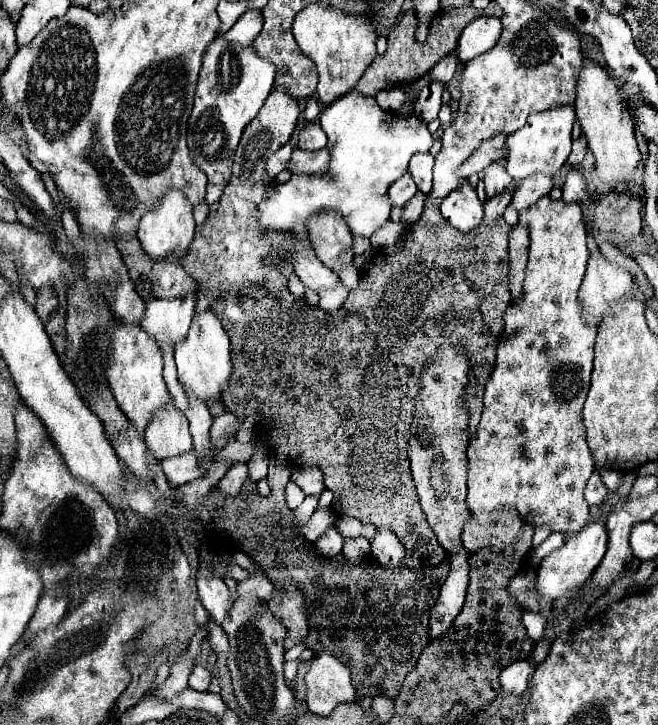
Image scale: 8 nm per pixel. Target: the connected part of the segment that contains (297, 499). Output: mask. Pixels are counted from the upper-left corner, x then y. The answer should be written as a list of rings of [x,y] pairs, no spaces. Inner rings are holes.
[[[290,482],[290,486],[286,488],[286,504],[288,504],[290,508],[298,508],[304,498],[306,498],[306,494],[304,494],[294,482]]]

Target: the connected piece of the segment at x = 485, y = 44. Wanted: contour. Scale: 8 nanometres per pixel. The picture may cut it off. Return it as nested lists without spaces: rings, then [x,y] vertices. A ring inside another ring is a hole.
[[[476,18],[472,20],[458,42],[458,60],[468,62],[488,50],[492,50],[500,38],[502,22],[498,18]]]

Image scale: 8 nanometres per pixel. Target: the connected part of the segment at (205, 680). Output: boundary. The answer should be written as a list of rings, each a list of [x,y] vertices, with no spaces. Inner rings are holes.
[[[194,666],[192,674],[190,674],[190,680],[188,680],[188,686],[192,690],[198,690],[198,692],[206,692],[208,686],[210,686],[210,672],[204,668],[204,666]]]

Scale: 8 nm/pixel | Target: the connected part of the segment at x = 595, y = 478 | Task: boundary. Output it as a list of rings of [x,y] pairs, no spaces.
[[[594,472],[594,474],[590,476],[590,480],[588,480],[588,486],[586,486],[586,502],[588,502],[590,506],[598,506],[598,504],[602,504],[602,500],[604,500],[606,494],[608,494],[606,486],[602,484],[598,472]]]

